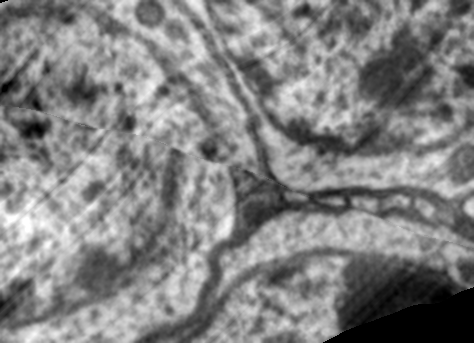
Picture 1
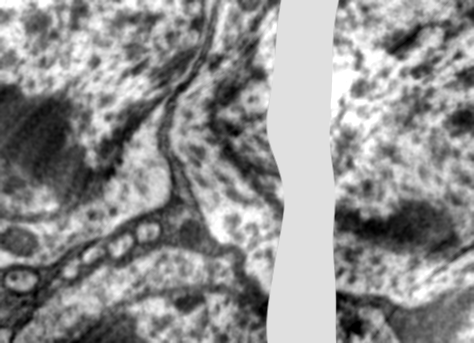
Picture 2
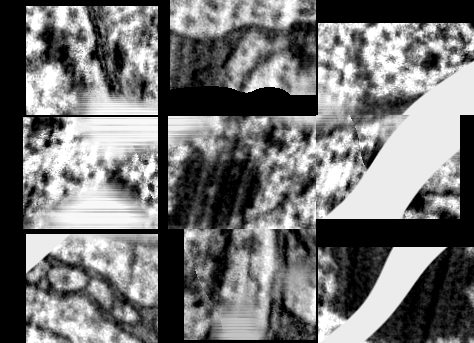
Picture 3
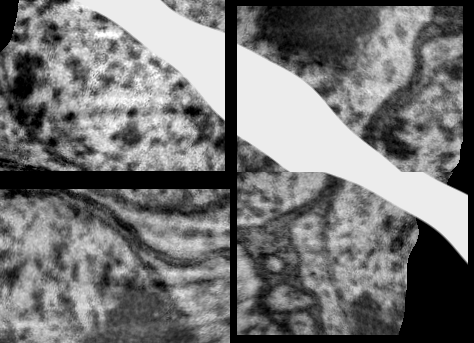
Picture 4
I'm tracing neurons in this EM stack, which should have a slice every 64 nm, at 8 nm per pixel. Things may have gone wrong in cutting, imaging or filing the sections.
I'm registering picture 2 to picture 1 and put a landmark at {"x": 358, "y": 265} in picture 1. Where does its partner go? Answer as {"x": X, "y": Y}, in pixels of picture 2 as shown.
{"x": 118, "y": 317}

